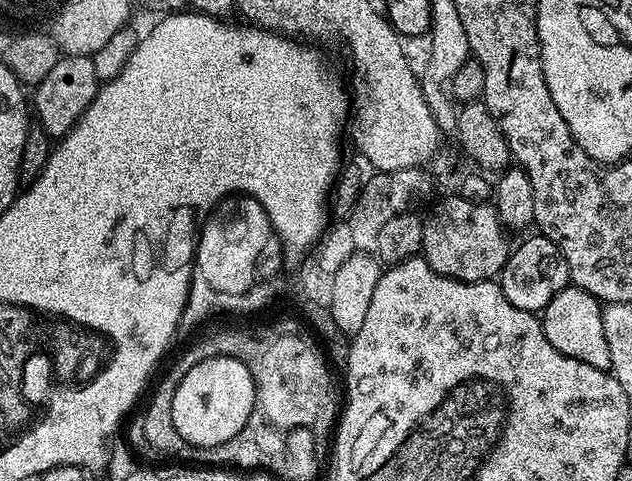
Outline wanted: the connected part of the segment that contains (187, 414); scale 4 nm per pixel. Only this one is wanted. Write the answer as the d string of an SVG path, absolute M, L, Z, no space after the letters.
M217 356L195 364L182 377L172 394L172 423L189 447L220 448L226 440L242 432L255 406L256 385L250 376L250 368L237 358Z

